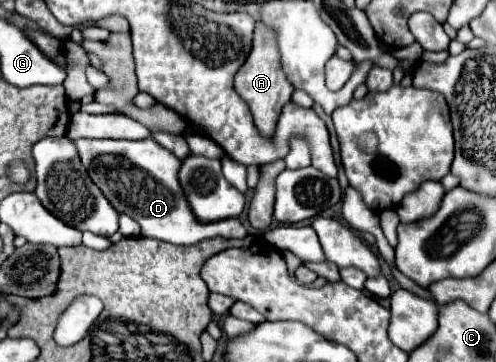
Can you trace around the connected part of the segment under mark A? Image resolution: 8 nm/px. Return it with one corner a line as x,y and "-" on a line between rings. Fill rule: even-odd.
257,24
257,26
255,26
255,36
253,36
251,54
247,56
245,64
243,64
243,66
239,68
239,72
235,74
235,90
237,90
237,94
249,104
259,134
261,134
263,138
273,138
275,128
277,128
279,114
281,114
281,110
283,110
283,104
287,104
287,102
291,100
293,86
287,82
285,74
281,72
279,50
277,50
275,34
273,34
273,30
269,30
269,28
263,26
263,24

